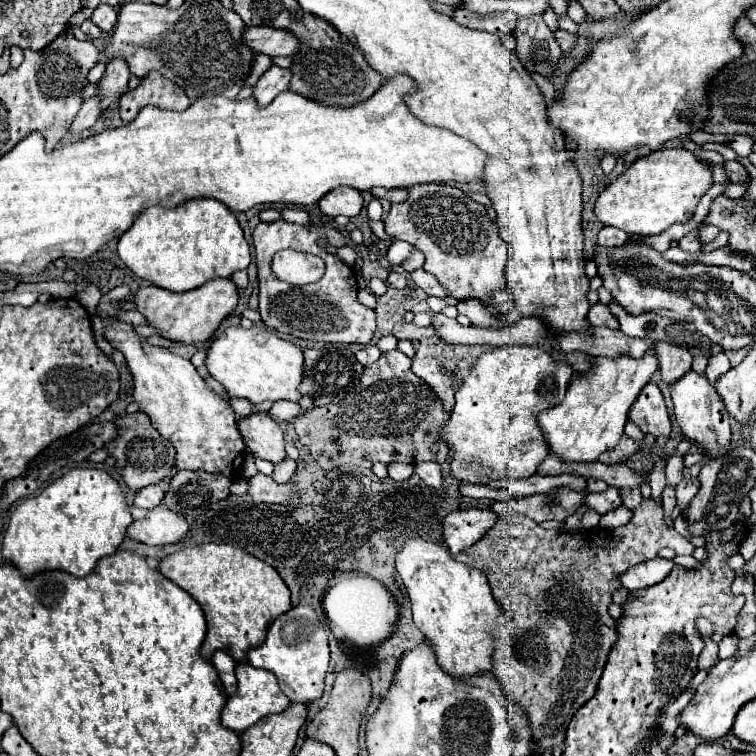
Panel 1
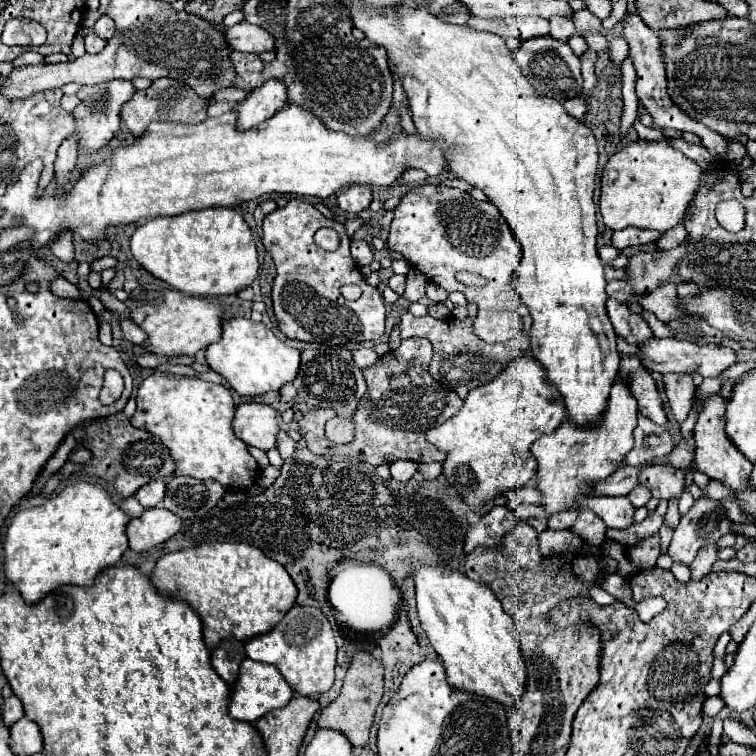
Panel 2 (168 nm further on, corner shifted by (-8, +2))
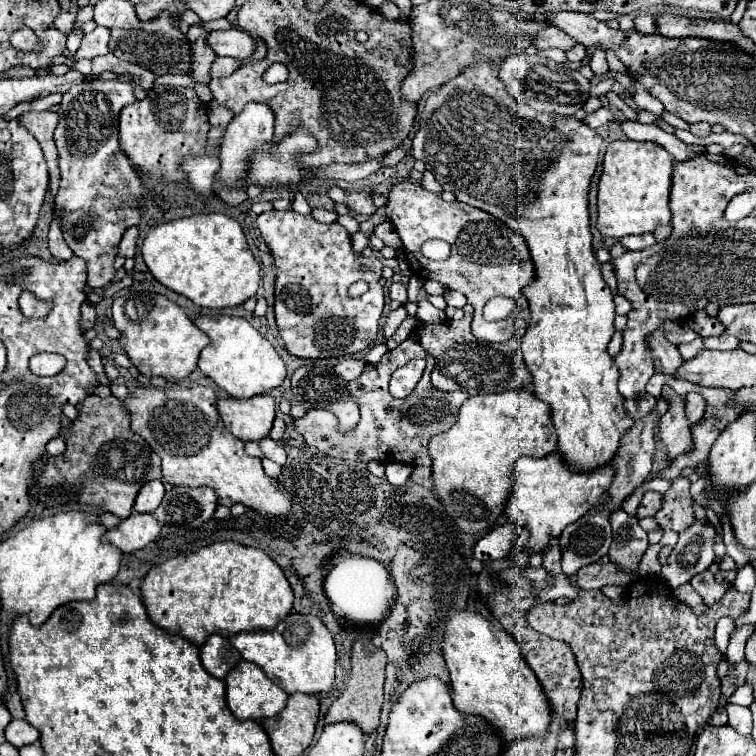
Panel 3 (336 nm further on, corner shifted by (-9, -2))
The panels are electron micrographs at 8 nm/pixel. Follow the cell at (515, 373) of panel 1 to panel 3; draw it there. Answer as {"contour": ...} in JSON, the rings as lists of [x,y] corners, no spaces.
{"contour":[[[527,389],[521,391],[503,391],[493,395],[477,395],[467,399],[461,405],[457,423],[447,429],[445,433],[439,433],[431,437],[429,441],[429,455],[431,455],[431,477],[433,477],[433,489],[447,507],[447,513],[453,517],[453,521],[463,529],[465,533],[481,533],[489,529],[497,517],[503,513],[507,497],[511,493],[511,471],[519,457],[545,457],[557,449],[557,437],[555,427],[551,425],[549,407],[539,401],[533,393]]]}

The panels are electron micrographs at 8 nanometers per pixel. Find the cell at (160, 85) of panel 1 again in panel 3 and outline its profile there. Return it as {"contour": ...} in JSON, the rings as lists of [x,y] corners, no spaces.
{"contour":[[[159,85],[147,93],[147,99],[135,101],[121,109],[119,143],[133,167],[139,167],[143,173],[155,179],[179,183],[185,179],[181,161],[189,155],[199,157],[205,153],[209,129],[211,125],[207,121],[207,109],[191,87],[169,89]]]}

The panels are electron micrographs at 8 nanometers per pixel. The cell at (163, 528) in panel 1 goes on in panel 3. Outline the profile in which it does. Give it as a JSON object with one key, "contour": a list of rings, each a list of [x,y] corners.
{"contour":[[[133,513],[131,517],[123,519],[115,529],[109,529],[105,533],[105,541],[109,541],[111,545],[125,553],[131,553],[153,543],[159,537],[159,533],[161,525],[155,521],[151,513]]]}

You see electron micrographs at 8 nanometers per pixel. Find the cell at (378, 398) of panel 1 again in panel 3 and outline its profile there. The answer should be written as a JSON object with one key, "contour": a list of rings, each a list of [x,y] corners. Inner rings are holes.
{"contour":[[[405,339],[397,349],[387,351],[377,365],[365,365],[363,373],[347,383],[347,391],[355,397],[361,421],[349,433],[341,433],[337,429],[337,417],[327,409],[309,409],[303,417],[293,419],[295,431],[305,439],[307,445],[317,447],[321,453],[329,457],[341,459],[357,459],[357,461],[379,461],[379,463],[407,463],[407,465],[431,465],[431,457],[427,453],[429,439],[441,431],[447,431],[459,415],[459,407],[469,399],[467,393],[445,393],[433,387],[431,383],[431,369],[433,357],[425,353],[425,349],[415,343],[413,339]],[[423,357],[427,361],[425,373],[413,393],[405,399],[395,399],[389,393],[389,379],[393,371],[407,365],[411,359]]]}

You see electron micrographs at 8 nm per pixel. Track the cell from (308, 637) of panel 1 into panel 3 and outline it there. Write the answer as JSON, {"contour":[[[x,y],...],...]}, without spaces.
{"contour":[[[289,613],[269,631],[239,633],[231,639],[231,645],[241,653],[245,661],[259,665],[265,675],[287,693],[317,695],[331,689],[335,677],[335,645],[333,637],[315,615]]]}

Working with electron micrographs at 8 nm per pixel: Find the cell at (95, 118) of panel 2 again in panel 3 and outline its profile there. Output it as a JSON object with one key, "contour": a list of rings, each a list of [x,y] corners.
{"contour":[[[91,79],[79,85],[73,85],[59,105],[59,125],[55,129],[55,145],[59,151],[59,171],[61,171],[61,185],[55,195],[55,209],[61,211],[61,231],[65,243],[73,251],[73,255],[81,257],[87,263],[87,285],[91,289],[107,287],[113,281],[115,267],[113,261],[119,253],[119,243],[131,225],[137,225],[143,219],[141,205],[145,203],[145,187],[137,173],[133,171],[127,157],[123,157],[119,149],[119,111],[133,103],[133,87],[131,83],[121,81],[105,81],[105,79]]]}

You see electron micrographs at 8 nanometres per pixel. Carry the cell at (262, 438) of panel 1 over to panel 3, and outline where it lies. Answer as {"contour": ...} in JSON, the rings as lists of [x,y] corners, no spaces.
{"contour":[[[259,395],[251,399],[217,399],[225,429],[241,441],[259,441],[269,435],[275,419],[275,399]]]}

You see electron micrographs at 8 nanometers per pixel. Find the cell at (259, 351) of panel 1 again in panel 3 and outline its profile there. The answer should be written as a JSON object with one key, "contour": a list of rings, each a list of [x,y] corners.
{"contour":[[[203,315],[197,317],[193,323],[211,339],[197,361],[199,371],[211,377],[231,397],[247,399],[267,393],[283,383],[287,373],[283,359],[275,353],[273,345],[251,323],[247,323],[247,319],[229,315]]]}

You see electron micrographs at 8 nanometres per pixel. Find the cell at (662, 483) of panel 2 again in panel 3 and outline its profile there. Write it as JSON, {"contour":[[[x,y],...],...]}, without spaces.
{"contour":[[[687,477],[673,479],[671,489],[665,493],[663,509],[655,515],[661,529],[671,529],[675,533],[681,533],[683,529],[693,525],[695,511],[693,511],[693,499],[689,487],[691,483]]]}

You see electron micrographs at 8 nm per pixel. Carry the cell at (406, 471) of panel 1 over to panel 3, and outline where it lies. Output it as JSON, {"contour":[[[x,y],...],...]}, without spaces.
{"contour":[[[389,463],[385,477],[391,485],[403,485],[409,479],[411,471],[413,471],[413,467],[407,463]]]}

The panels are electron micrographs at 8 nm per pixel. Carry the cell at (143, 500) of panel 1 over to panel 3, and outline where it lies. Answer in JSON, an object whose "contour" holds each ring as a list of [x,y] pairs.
{"contour":[[[159,479],[147,481],[143,485],[143,489],[139,489],[139,497],[135,499],[133,509],[137,513],[153,513],[159,507],[163,495],[165,495],[165,487],[163,487],[163,483]]]}

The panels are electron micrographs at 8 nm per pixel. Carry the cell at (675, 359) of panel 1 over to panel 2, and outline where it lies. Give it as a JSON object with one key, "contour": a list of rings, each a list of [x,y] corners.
{"contour":[[[666,373],[664,375],[664,387],[666,387],[666,395],[670,401],[670,409],[674,413],[674,417],[682,423],[694,403],[694,383],[692,383],[692,375],[690,373]]]}

